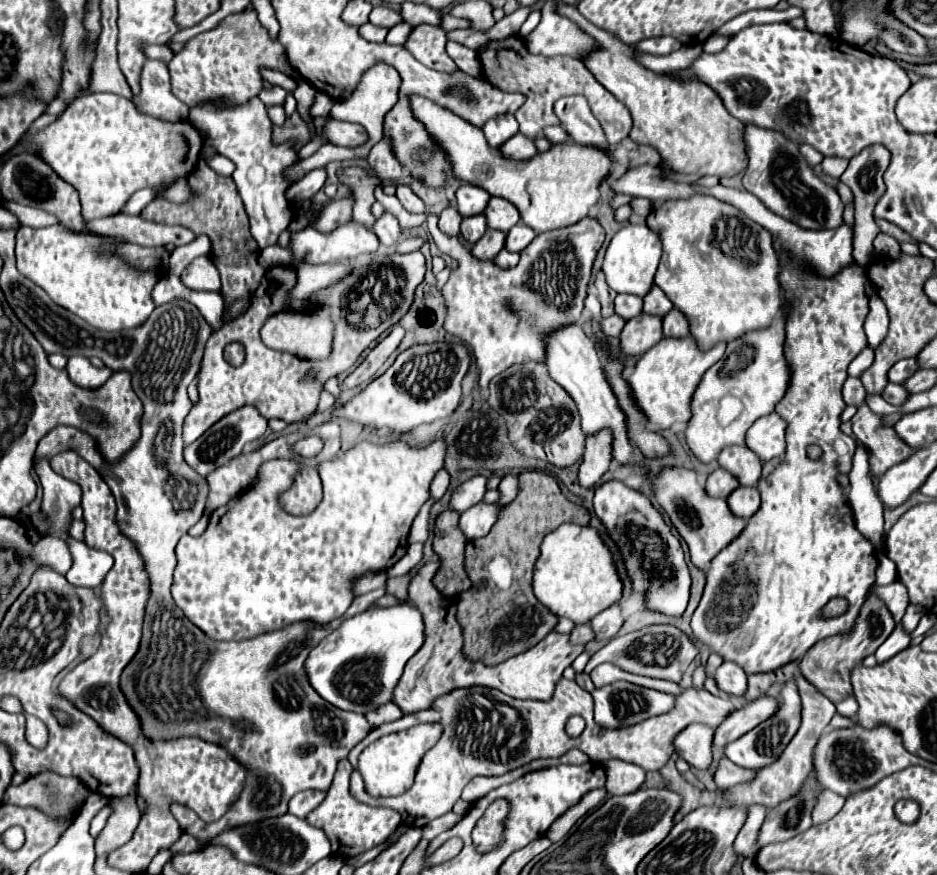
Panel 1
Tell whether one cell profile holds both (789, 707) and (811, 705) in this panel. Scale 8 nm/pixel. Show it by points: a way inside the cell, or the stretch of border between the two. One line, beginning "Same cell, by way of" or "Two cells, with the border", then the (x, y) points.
Two cells, with the border (758, 770), (762, 770), (774, 763), (774, 761), (777, 761), (800, 728), (802, 702), (794, 679)

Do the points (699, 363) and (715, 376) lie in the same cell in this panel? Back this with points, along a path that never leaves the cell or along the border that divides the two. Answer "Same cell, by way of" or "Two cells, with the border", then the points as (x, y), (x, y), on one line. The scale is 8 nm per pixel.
Two cells, with the border (688, 421), (691, 417), (690, 403), (694, 391), (700, 384), (704, 373), (722, 359), (727, 344)

